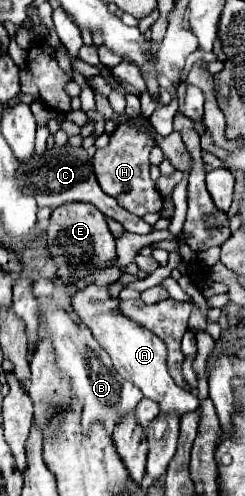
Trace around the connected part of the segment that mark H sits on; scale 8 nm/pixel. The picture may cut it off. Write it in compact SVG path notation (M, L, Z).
M119 124L117 130L111 134L109 146L97 150L91 158L91 166L101 190L113 196L121 208L135 216L145 216L147 212L161 212L163 208L163 196L155 190L155 184L149 176L149 150L153 146L155 140L151 136L145 136L135 126Z

